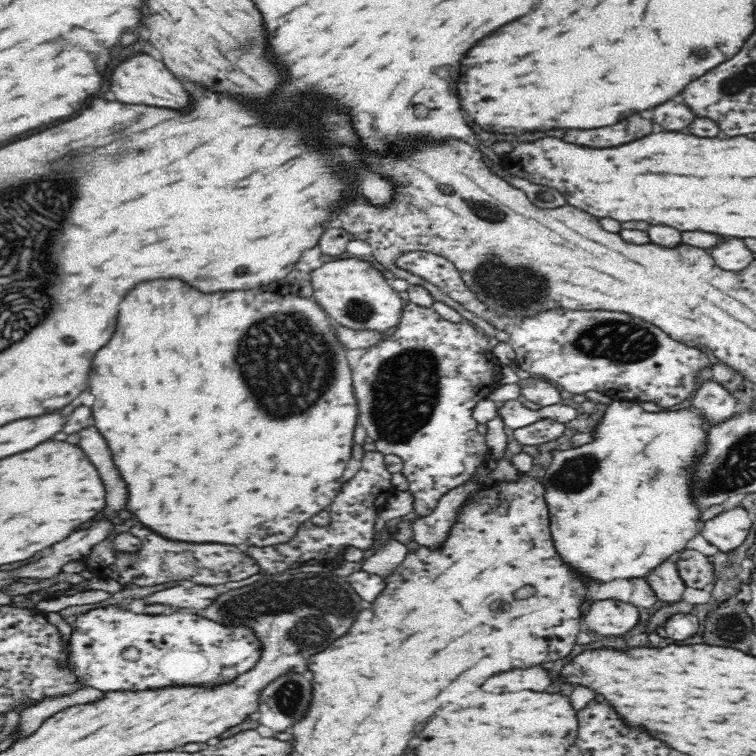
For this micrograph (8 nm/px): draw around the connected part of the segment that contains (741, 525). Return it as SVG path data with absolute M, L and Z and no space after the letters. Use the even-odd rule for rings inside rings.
M735 505L707 520L700 529L700 534L718 550L727 553L744 544L752 528L748 511Z

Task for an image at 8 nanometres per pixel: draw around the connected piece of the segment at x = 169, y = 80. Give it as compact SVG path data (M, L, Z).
M136 54L126 58L112 70L112 76L116 78L110 78L110 90L114 92L118 102L164 106L164 108L188 108L190 104L184 86L170 74L170 70L160 60L154 60L150 54Z

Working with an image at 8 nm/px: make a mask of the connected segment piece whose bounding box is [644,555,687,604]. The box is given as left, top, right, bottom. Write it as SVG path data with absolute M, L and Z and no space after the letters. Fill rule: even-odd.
M673 555L644 577L650 588L654 589L656 598L669 604L682 601L687 587L678 575L676 561L674 561L676 557L677 555Z

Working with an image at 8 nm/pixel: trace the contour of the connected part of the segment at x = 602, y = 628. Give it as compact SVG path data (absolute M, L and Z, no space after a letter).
M600 600L594 602L584 616L588 630L602 636L620 636L638 624L638 608L632 603L619 600Z

